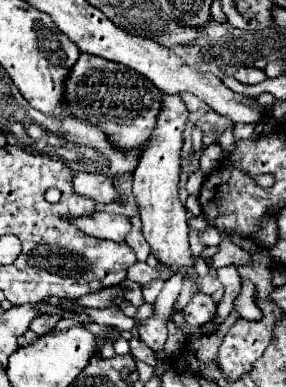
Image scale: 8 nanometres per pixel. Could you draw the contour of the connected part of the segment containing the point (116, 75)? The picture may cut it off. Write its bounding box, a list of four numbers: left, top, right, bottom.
[65,55,163,149]

